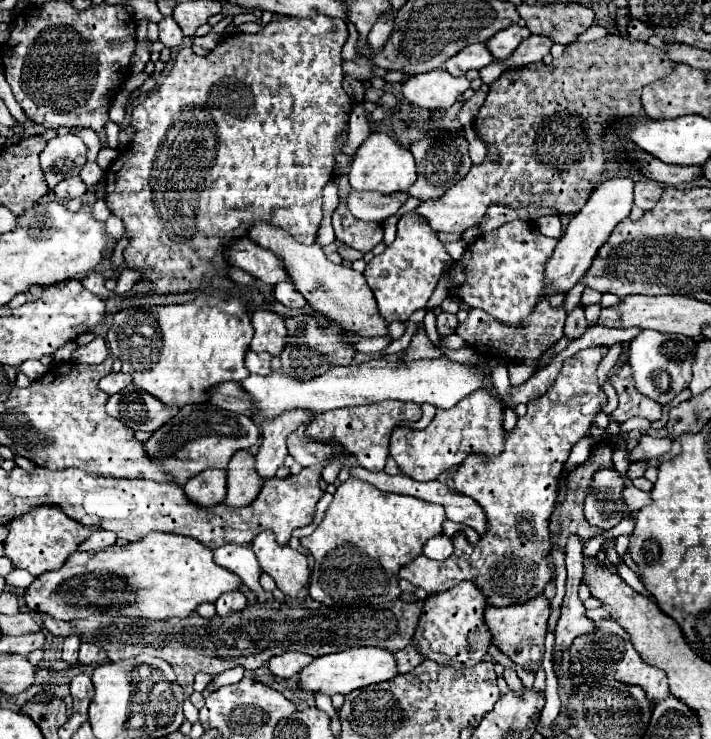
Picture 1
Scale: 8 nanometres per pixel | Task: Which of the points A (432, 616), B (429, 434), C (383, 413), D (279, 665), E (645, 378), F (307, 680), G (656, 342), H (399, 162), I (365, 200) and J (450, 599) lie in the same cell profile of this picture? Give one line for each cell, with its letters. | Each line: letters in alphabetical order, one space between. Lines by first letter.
A J
B
C
D
E G
F
H
I

